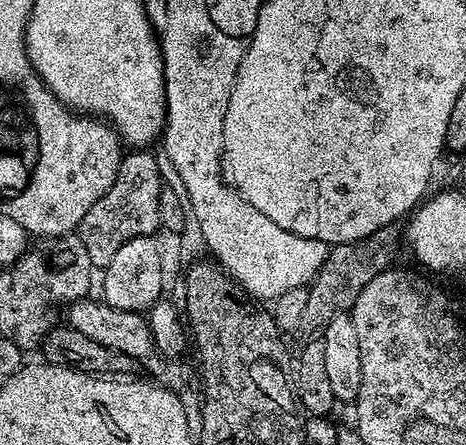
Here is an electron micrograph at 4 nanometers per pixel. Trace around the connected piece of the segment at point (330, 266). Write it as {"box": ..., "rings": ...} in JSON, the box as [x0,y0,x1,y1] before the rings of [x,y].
{"box":[295,224,403,341],"rings":[[[388,224],[375,234],[367,234],[367,238],[359,238],[355,242],[335,244],[329,249],[329,257],[323,262],[312,284],[308,285],[307,306],[295,329],[298,341],[320,340],[325,335],[331,318],[339,318],[352,313],[355,298],[363,294],[363,286],[371,282],[379,274],[386,272],[397,256],[397,246],[403,242],[403,232],[397,224]]]}

